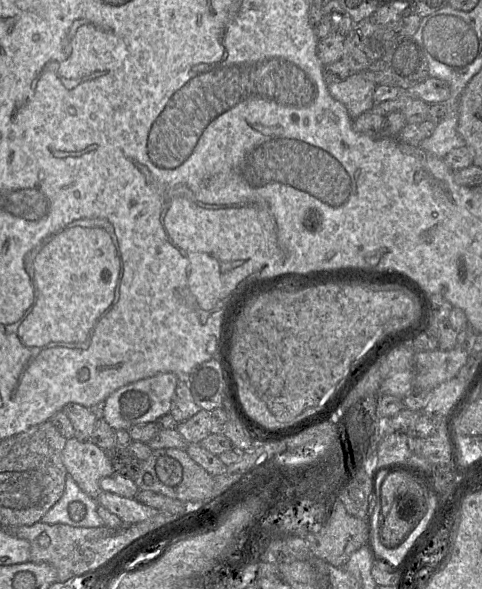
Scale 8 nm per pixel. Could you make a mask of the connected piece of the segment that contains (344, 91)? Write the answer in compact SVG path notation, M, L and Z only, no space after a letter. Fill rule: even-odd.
M352 73L339 83L327 85L330 95L342 103L352 120L374 106L373 93L376 84L364 73Z

